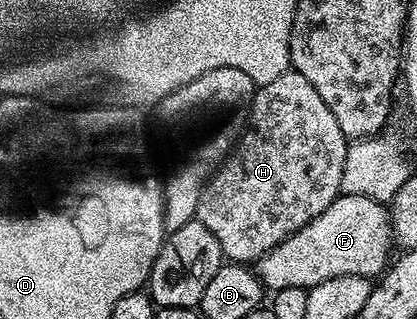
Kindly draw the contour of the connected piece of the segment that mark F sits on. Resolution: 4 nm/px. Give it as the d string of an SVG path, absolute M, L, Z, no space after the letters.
M342 193L315 220L299 228L271 252L257 259L255 273L266 291L303 288L335 280L335 276L359 274L373 280L385 273L390 265L389 249L394 249L393 223L382 203L367 196Z

